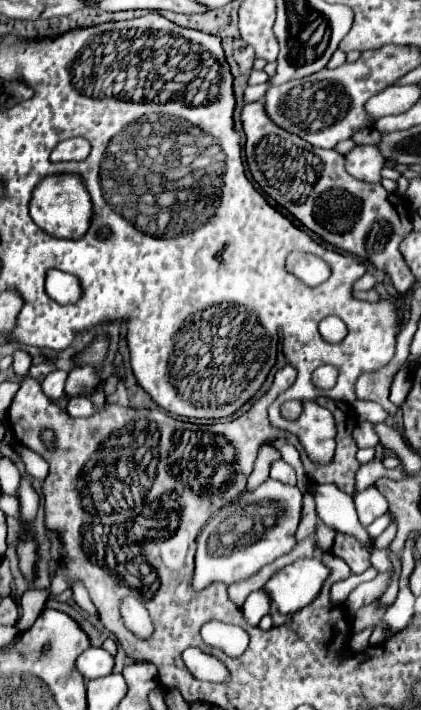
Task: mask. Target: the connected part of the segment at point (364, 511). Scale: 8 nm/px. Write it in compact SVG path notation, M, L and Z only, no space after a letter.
M374 486L356 494L354 504L356 504L356 512L358 512L362 526L372 524L378 516L384 516L388 512L388 504L386 504L384 496Z

